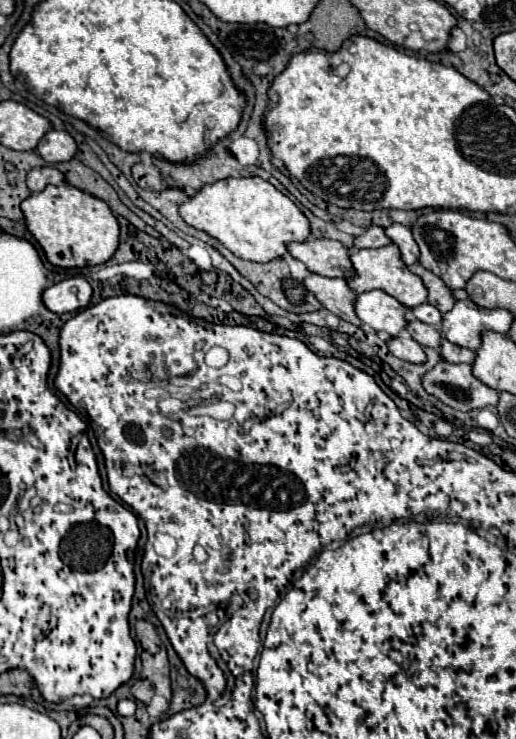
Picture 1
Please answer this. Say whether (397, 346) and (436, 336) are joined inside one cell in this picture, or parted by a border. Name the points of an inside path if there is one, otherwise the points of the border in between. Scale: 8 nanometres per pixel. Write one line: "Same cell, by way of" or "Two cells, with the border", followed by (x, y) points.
Two cells, with the border (405, 332), (407, 332), (407, 334), (410, 334), (412, 336), (412, 339), (415, 339), (424, 348)

